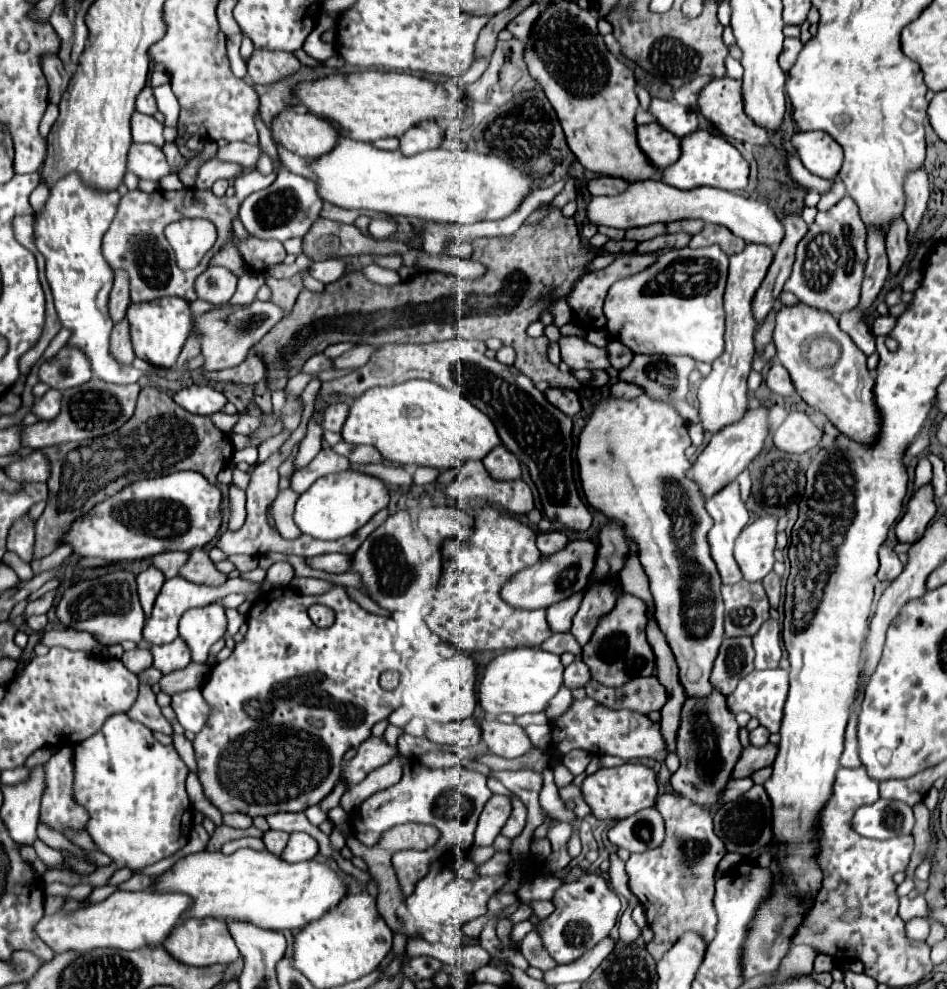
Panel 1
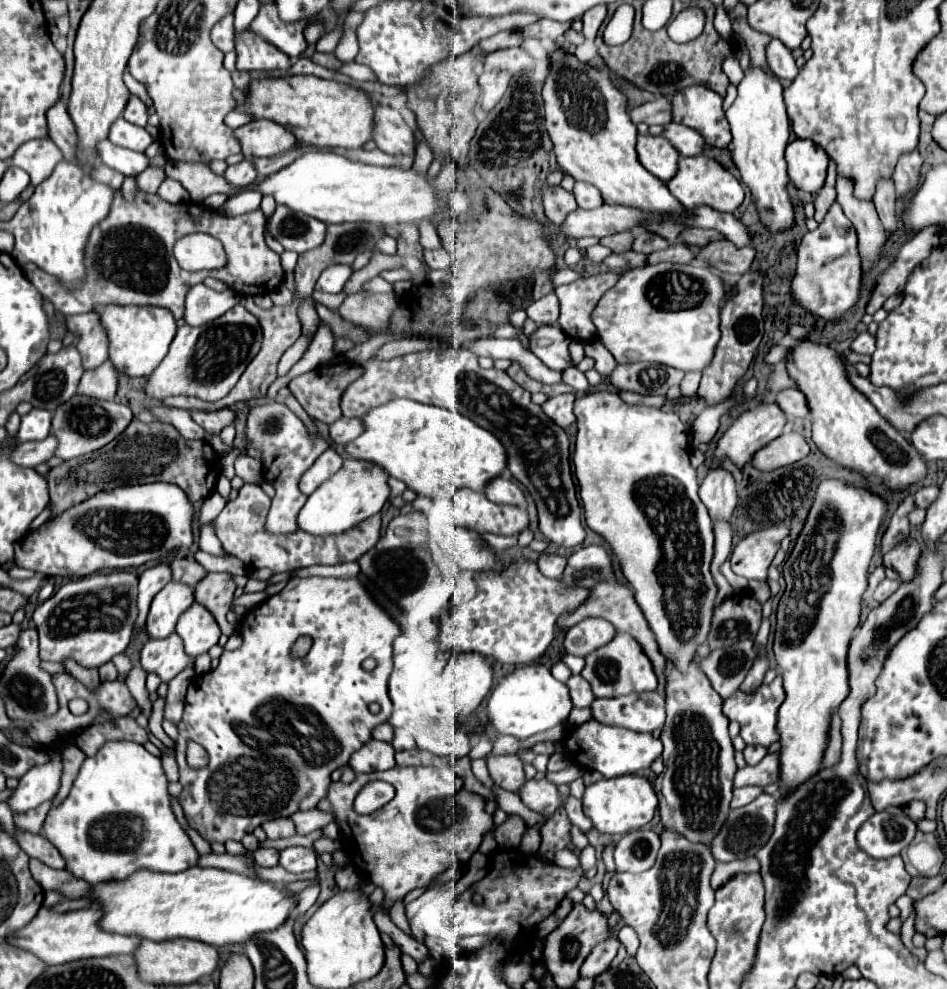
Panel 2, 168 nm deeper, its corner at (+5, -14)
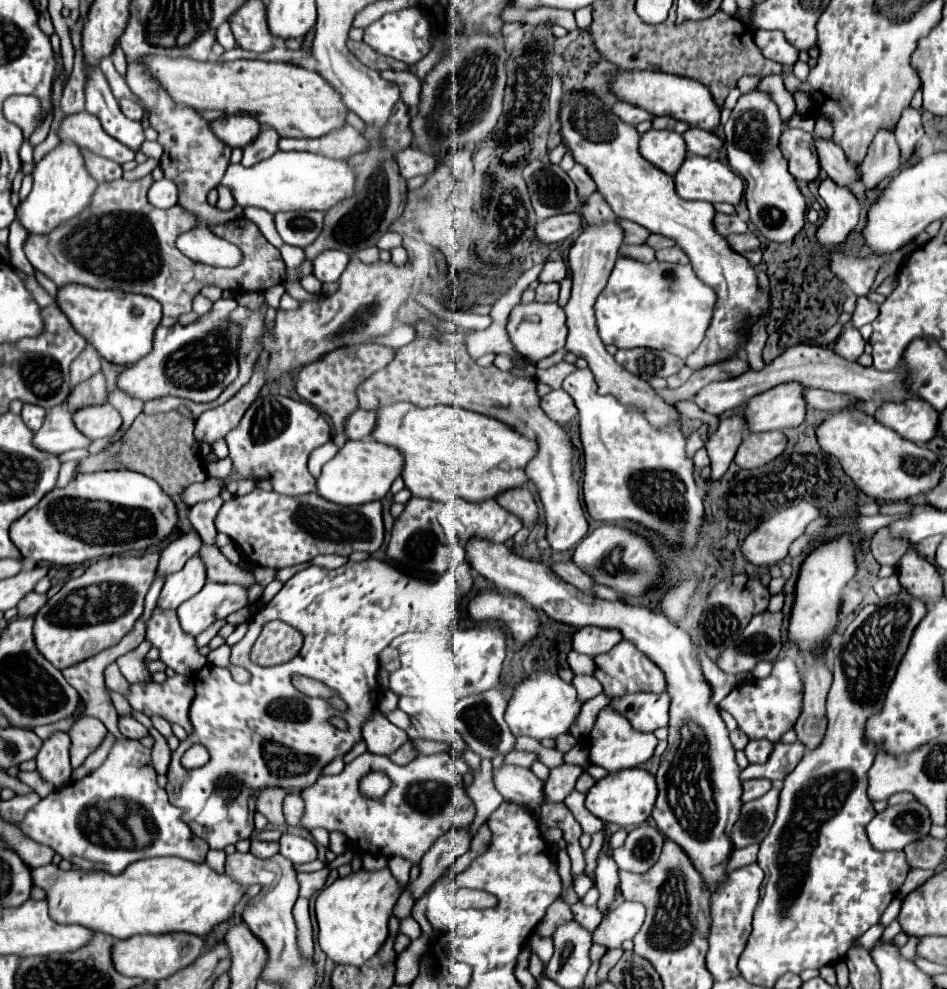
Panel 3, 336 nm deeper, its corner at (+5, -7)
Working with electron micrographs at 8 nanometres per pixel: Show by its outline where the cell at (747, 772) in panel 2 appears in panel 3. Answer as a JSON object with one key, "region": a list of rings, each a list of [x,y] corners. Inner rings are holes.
{"region":[[[792,742],[792,744],[776,744],[774,752],[770,754],[770,760],[766,764],[750,764],[746,770],[742,770],[740,778],[750,780],[750,778],[768,778],[768,780],[784,780],[786,774],[790,774],[798,760],[804,756],[806,748],[802,742]]]}

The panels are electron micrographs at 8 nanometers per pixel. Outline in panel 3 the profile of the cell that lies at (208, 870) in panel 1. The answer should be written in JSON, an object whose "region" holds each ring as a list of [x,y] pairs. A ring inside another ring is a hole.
{"region":[[[144,858],[144,860],[138,860],[130,866],[126,866],[120,874],[110,874],[110,872],[104,872],[104,870],[80,870],[80,868],[72,868],[72,870],[62,870],[58,868],[56,864],[46,864],[46,866],[40,866],[40,868],[34,868],[32,870],[32,882],[36,886],[40,886],[44,892],[46,892],[46,900],[48,900],[48,912],[50,912],[50,918],[56,920],[58,924],[80,924],[84,928],[90,928],[94,932],[106,932],[114,938],[130,938],[130,936],[136,936],[136,934],[166,934],[166,932],[190,932],[190,934],[196,934],[196,936],[204,936],[208,934],[216,924],[224,922],[226,918],[232,916],[234,908],[244,902],[242,894],[242,886],[234,880],[230,880],[226,874],[216,874],[214,870],[210,870],[206,864],[194,864],[194,862],[186,862],[182,858]]]}

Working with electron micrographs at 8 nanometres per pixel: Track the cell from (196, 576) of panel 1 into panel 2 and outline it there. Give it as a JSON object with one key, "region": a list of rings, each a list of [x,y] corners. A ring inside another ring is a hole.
{"region":[[[208,573],[196,587],[194,587],[194,599],[196,603],[204,605],[214,619],[218,621],[224,635],[234,635],[236,627],[226,621],[226,613],[230,609],[230,603],[234,599],[234,581],[228,573]]]}

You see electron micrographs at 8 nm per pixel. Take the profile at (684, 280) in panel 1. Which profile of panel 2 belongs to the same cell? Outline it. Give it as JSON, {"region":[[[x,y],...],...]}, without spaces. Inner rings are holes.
{"region":[[[692,263],[646,265],[642,269],[622,273],[622,279],[600,299],[592,319],[600,341],[618,363],[648,361],[670,365],[680,371],[704,371],[712,361],[716,343],[720,339],[720,307],[724,295],[726,283],[708,267],[696,267]]]}

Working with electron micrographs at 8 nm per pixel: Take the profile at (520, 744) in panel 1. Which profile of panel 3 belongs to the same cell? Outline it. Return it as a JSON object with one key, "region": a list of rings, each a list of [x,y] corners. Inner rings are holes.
{"region":[[[500,766],[494,770],[494,784],[496,790],[504,796],[506,802],[514,802],[538,818],[540,832],[544,834],[546,826],[540,820],[540,806],[544,802],[544,788],[542,780],[538,780],[530,768],[518,766]]]}

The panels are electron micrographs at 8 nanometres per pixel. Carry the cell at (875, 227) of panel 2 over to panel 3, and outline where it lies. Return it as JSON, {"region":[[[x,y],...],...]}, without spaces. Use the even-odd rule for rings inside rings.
{"region":[[[814,136],[814,144],[818,150],[818,158],[820,158],[820,168],[832,178],[838,180],[838,184],[846,184],[850,188],[854,188],[854,194],[860,196],[860,200],[864,200],[864,184],[858,180],[856,170],[852,168],[852,164],[846,160],[844,150],[834,144],[834,140],[826,140],[826,138],[818,138]]]}

